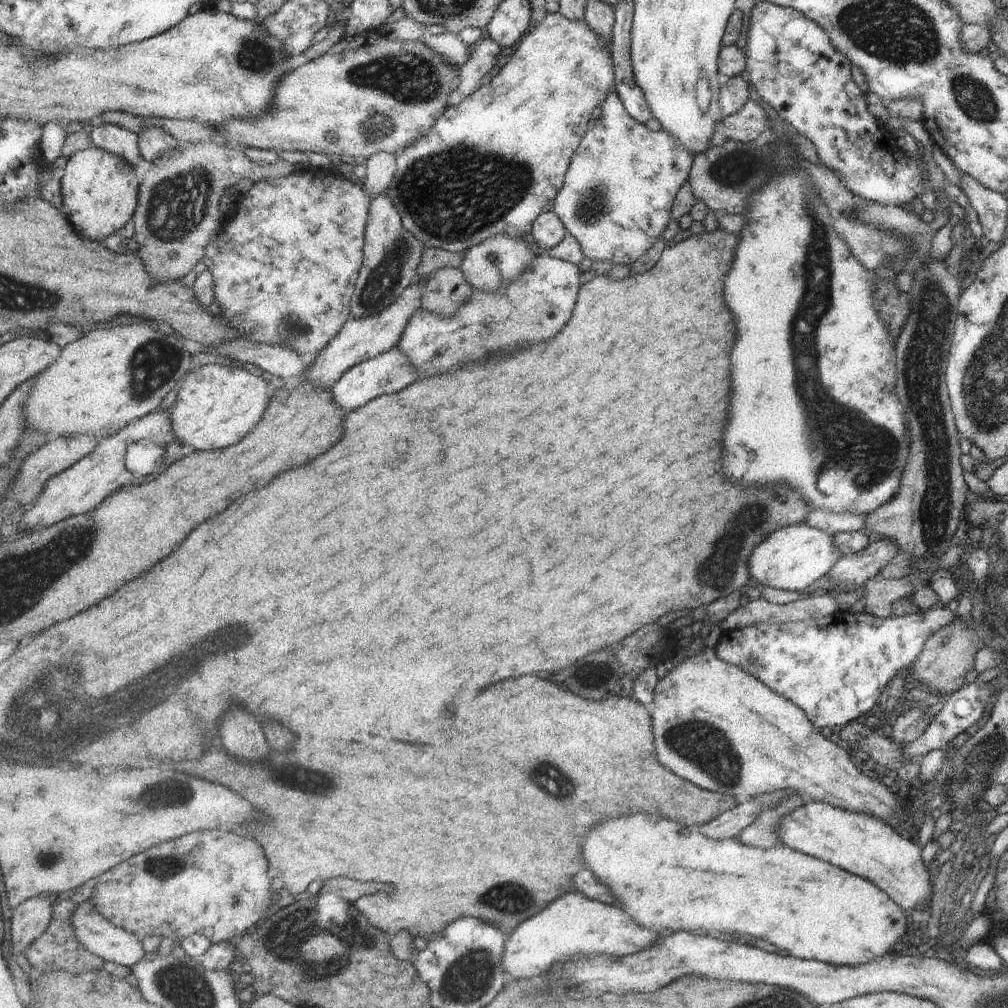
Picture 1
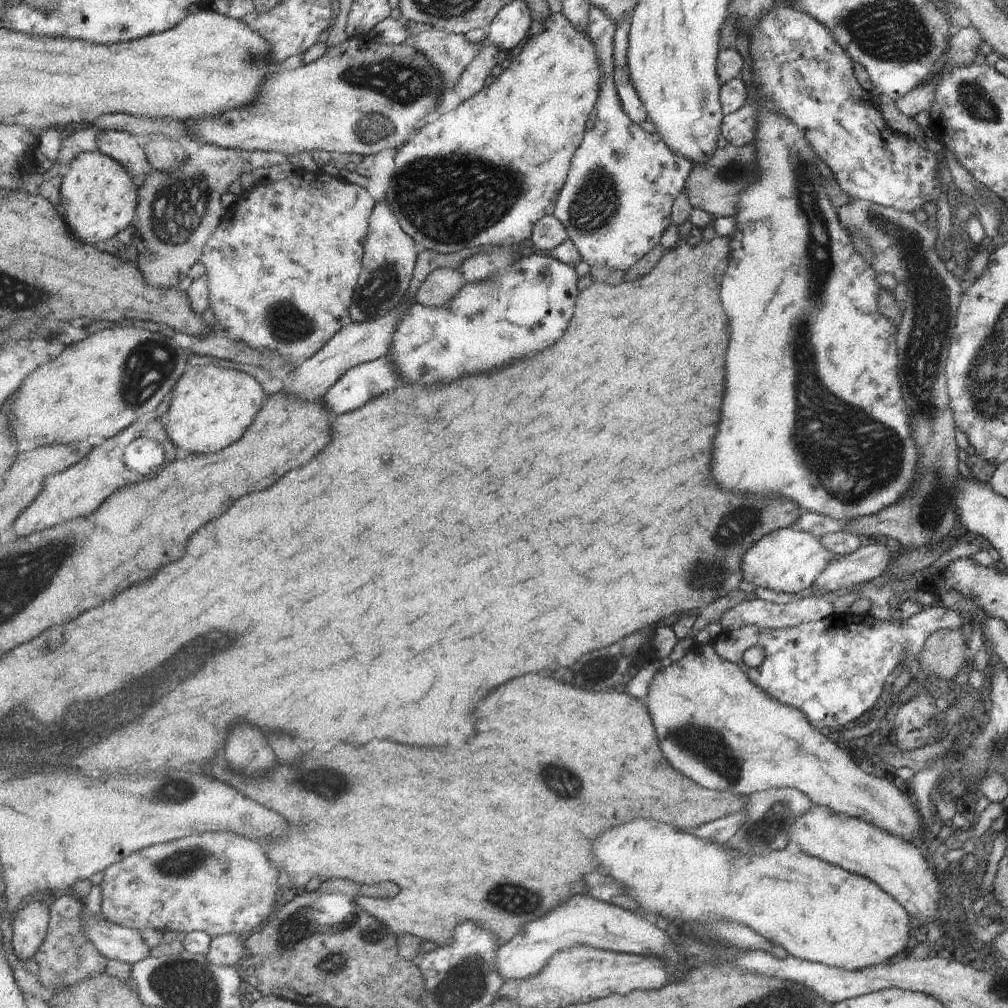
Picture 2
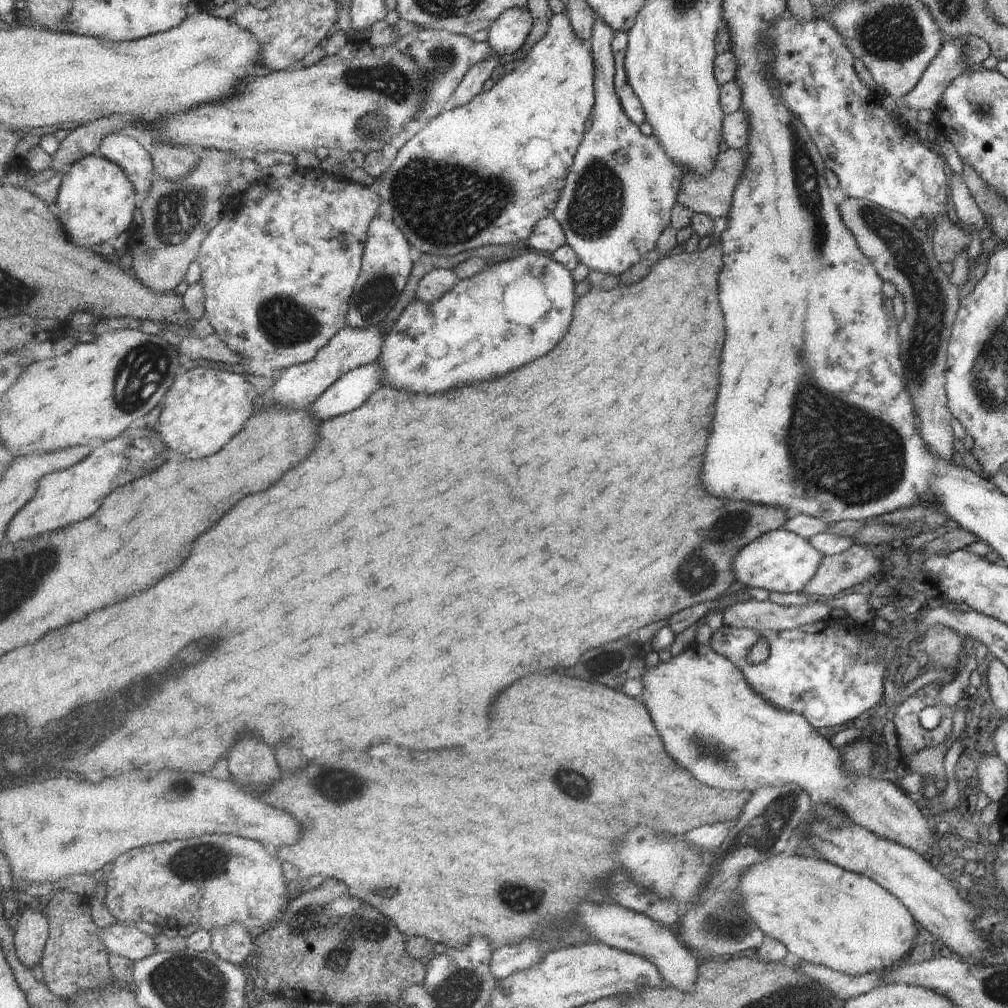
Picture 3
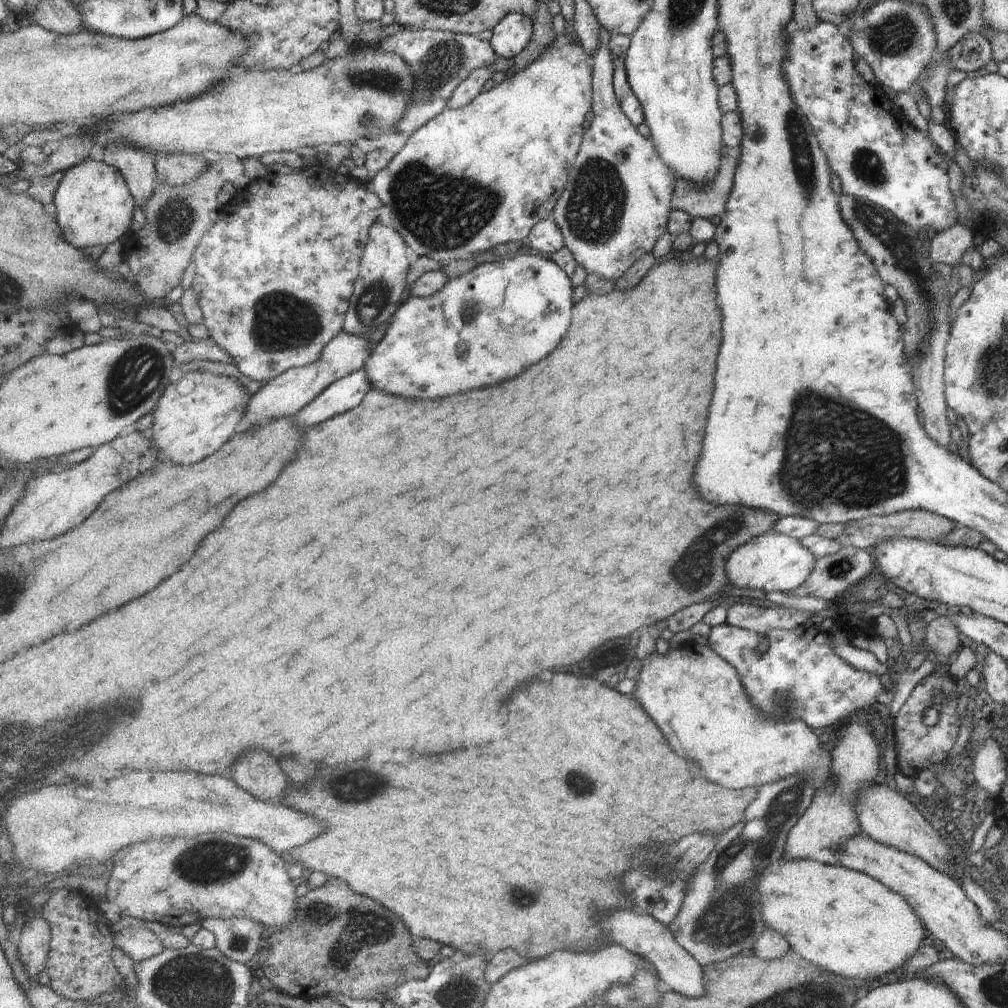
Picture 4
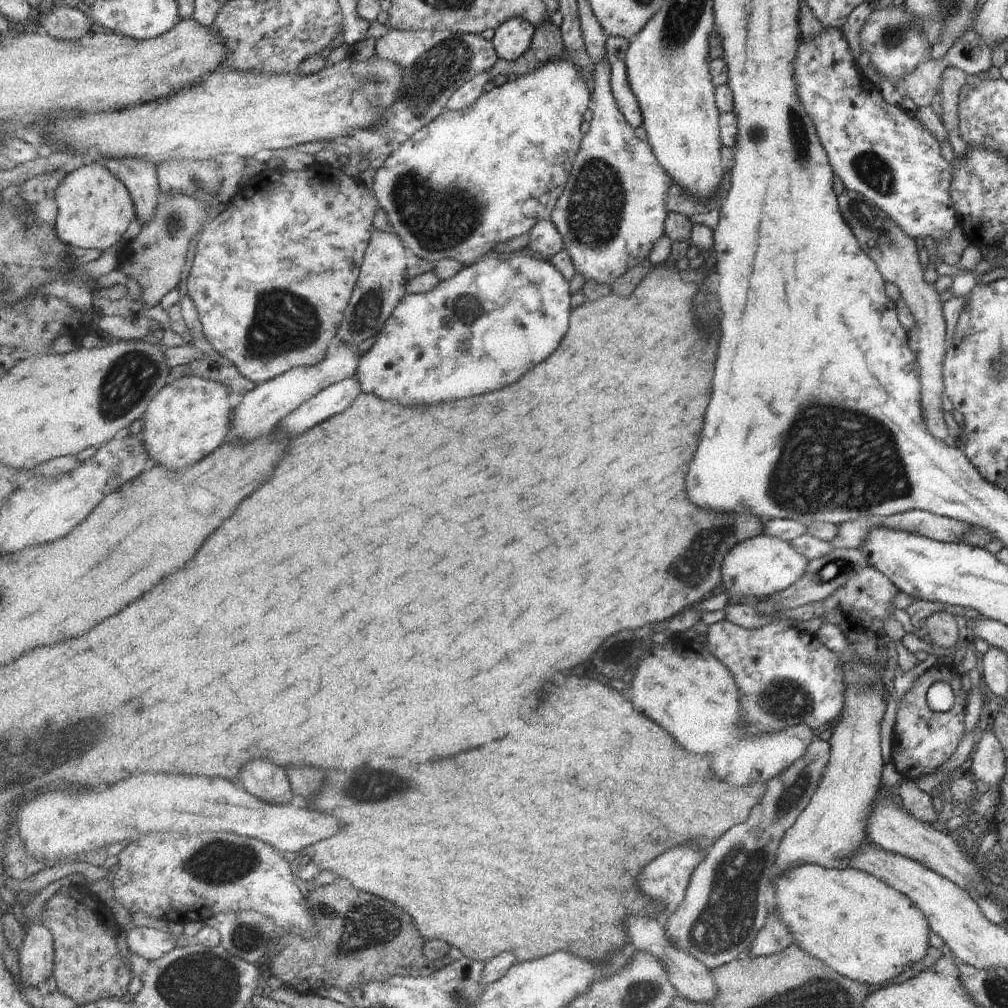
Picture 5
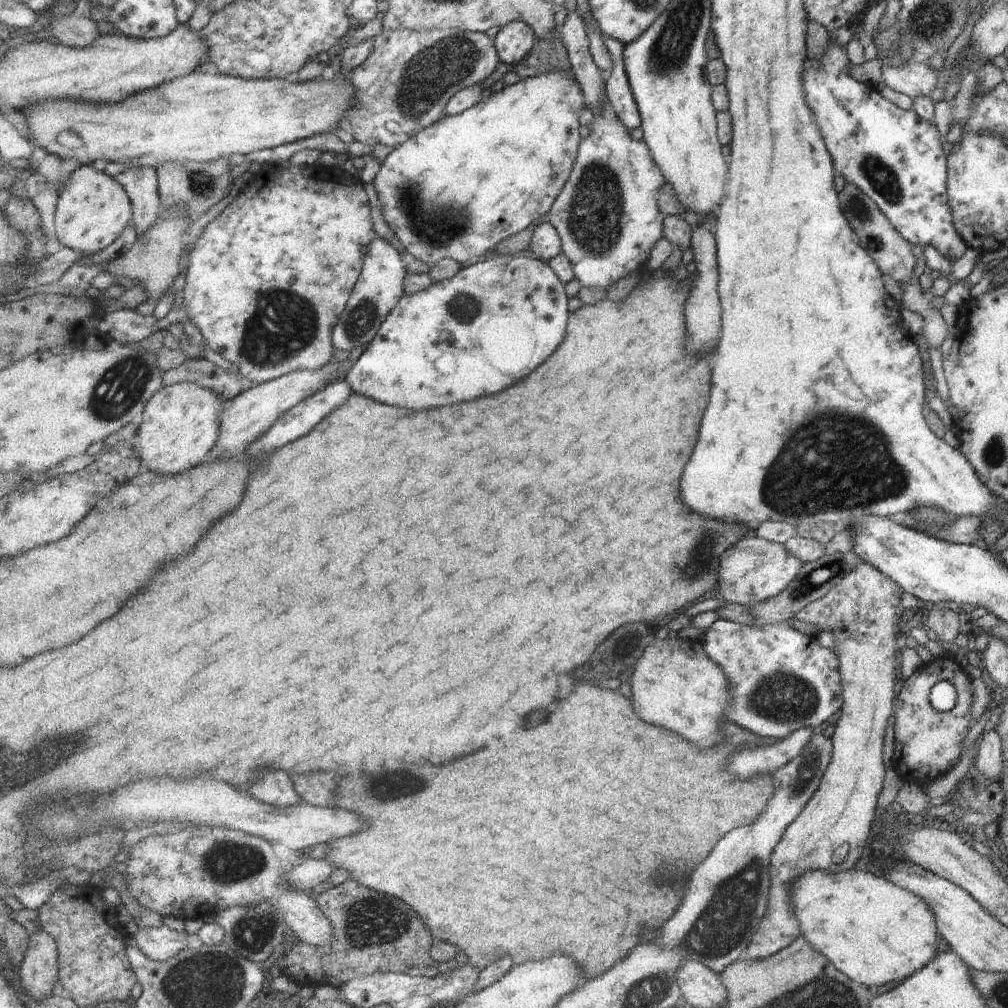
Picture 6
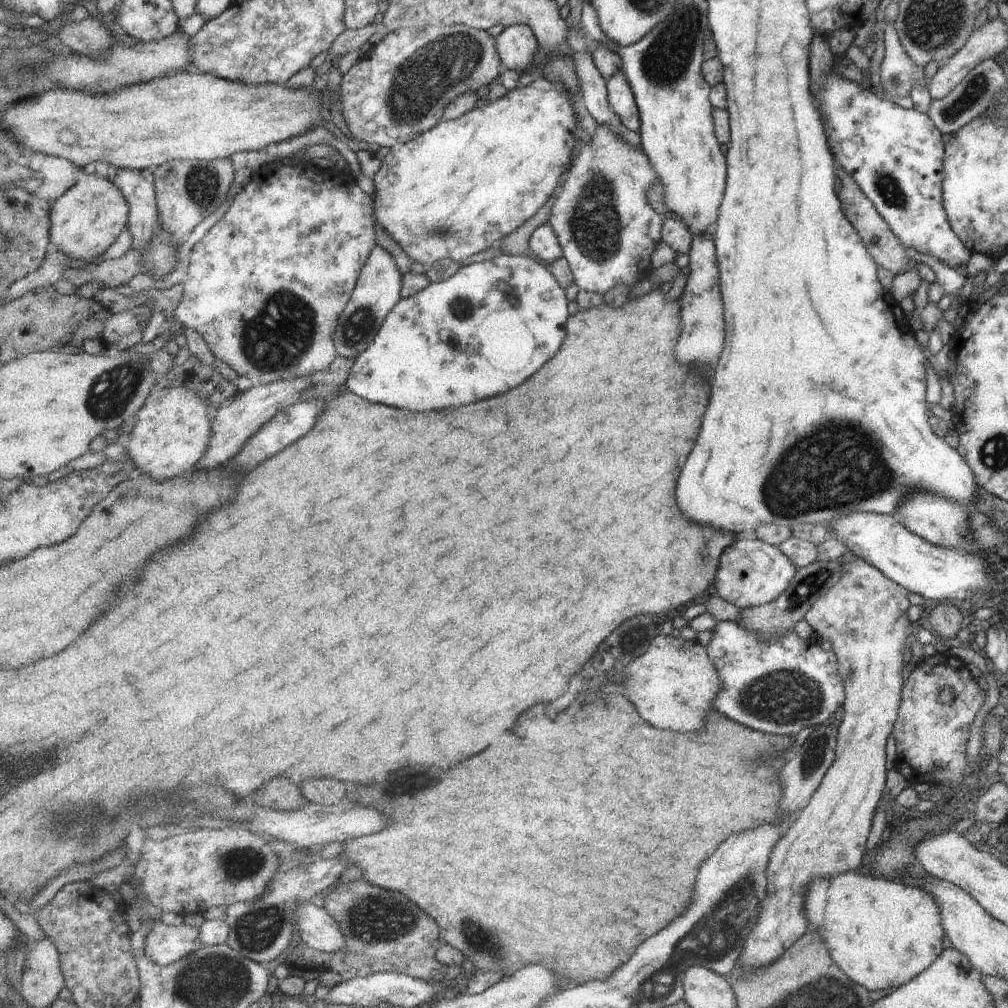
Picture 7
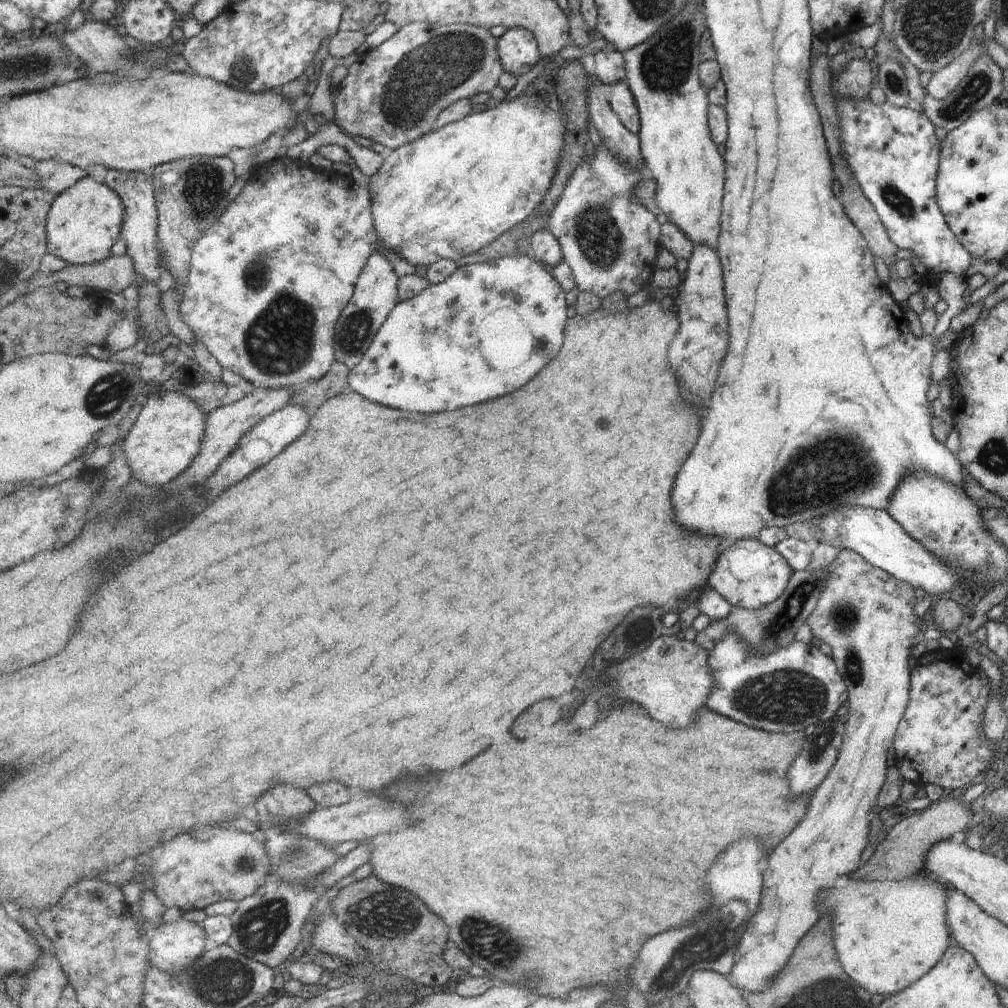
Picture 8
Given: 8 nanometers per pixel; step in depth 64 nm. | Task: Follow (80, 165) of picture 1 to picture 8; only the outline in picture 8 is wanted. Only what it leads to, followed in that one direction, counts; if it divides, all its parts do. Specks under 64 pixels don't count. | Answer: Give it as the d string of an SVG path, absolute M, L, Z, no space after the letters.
M84 174L82 179L65 190L53 202L48 214L48 252L69 265L97 264L111 258L115 242L122 238L125 204L107 184Z

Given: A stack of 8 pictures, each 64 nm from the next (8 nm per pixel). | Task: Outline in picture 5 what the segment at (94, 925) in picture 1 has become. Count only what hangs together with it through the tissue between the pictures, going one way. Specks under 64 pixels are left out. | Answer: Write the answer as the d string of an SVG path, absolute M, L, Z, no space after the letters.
M136 927L126 931L127 948L144 959L154 961L173 952L179 946L173 939L171 931L163 932L150 927Z

